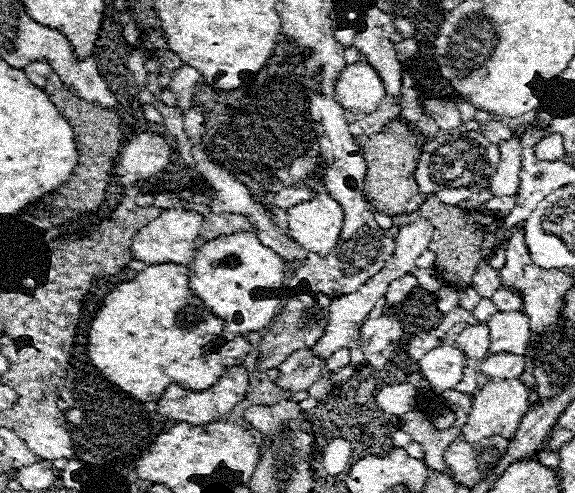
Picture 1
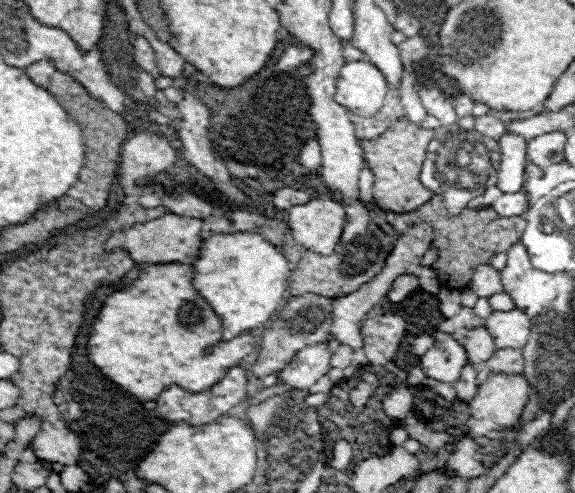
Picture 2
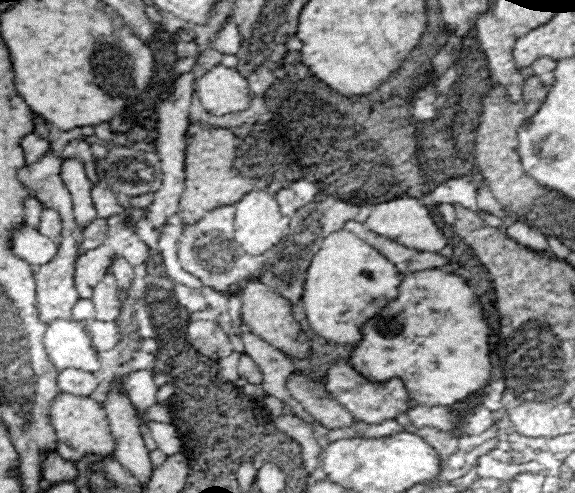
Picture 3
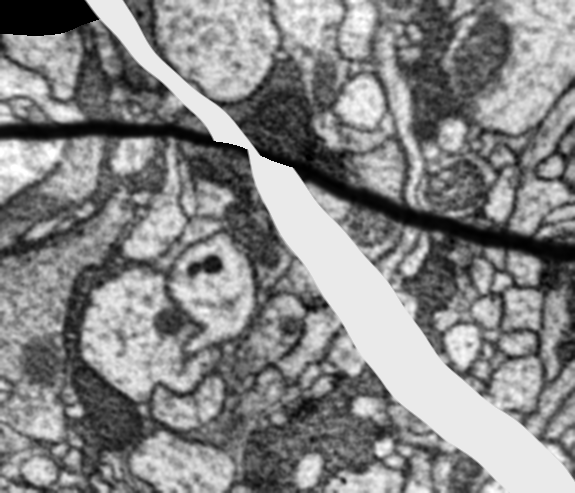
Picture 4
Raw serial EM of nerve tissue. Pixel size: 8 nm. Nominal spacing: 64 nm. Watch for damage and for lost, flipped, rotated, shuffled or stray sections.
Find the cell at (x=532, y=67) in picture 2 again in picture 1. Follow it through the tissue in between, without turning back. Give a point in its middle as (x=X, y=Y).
(x=502, y=51)

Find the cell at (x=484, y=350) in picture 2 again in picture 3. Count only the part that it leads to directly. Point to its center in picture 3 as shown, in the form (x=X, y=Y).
(x=104, y=336)

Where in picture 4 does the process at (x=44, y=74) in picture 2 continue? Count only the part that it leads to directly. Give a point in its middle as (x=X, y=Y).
(x=20, y=106)

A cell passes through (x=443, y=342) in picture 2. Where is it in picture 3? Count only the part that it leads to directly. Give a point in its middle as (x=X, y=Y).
(x=138, y=385)

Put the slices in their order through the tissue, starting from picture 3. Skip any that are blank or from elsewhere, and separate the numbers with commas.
3, 4, 1, 2

